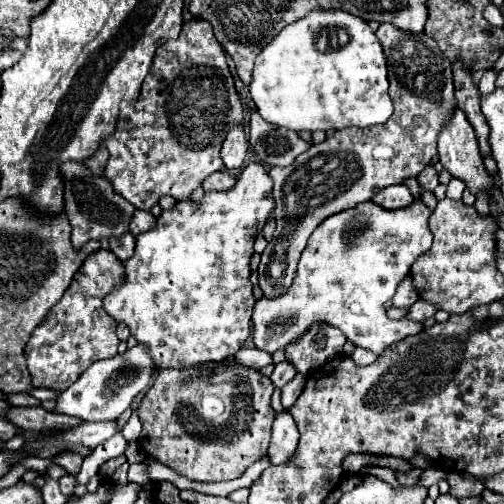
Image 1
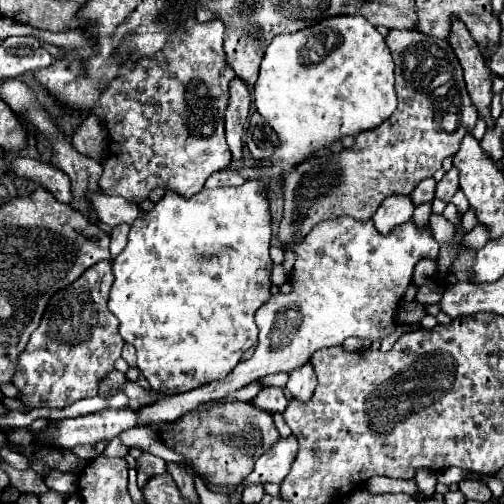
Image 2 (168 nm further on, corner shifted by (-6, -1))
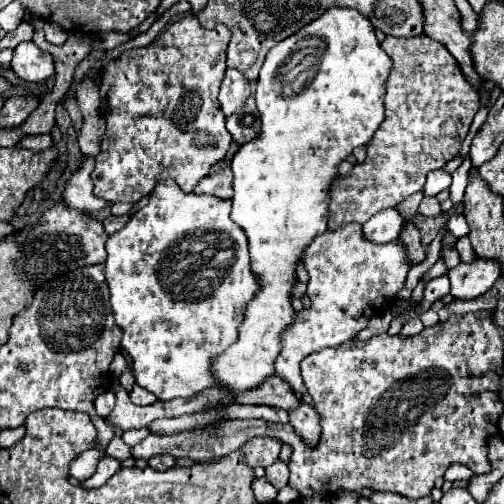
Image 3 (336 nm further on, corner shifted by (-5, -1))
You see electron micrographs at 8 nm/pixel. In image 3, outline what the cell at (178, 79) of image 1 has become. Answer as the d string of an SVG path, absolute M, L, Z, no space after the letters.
M186 13L180 21L166 29L168 31L160 33L148 47L124 51L100 73L102 119L106 121L106 133L100 143L100 155L96 155L92 181L94 195L108 199L108 203L138 203L160 179L168 177L174 179L184 193L190 193L198 181L208 175L208 169L228 153L232 137L224 127L224 115L218 105L218 89L226 71L230 29L226 25L216 25L216 29L208 31L192 13Z

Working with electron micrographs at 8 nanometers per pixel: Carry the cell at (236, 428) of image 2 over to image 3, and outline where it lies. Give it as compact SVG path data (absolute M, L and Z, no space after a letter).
M254 437L246 445L242 445L246 461L252 467L258 467L258 465L268 467L270 463L278 461L280 449L282 449L282 441L272 437Z

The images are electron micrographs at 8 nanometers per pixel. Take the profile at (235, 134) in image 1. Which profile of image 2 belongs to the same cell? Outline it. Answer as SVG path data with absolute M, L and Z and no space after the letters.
M235 77L229 85L229 107L225 113L225 133L227 133L227 145L229 151L233 155L233 161L241 161L243 159L243 125L249 117L249 91L245 87L245 83Z

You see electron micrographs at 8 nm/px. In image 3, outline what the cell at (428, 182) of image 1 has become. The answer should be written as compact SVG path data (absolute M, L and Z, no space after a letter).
M418 191L418 193L414 193L414 195L410 195L410 199L404 199L396 209L400 211L400 215L404 217L404 219L410 219L410 217L414 217L416 215L416 211L418 211L418 205L420 205L420 201L422 201L422 191Z

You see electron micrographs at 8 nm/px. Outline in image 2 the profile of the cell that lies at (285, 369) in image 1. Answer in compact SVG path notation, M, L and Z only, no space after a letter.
M265 387L255 399L255 405L259 405L259 409L265 409L269 413L283 413L287 407L287 399L285 399L285 389L283 387Z

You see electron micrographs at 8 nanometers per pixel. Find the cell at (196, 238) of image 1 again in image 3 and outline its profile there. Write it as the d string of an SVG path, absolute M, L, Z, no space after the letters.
M164 179L162 183L156 183L154 191L150 193L148 203L130 217L130 221L116 233L112 233L106 241L106 283L110 287L110 303L114 311L116 325L122 329L122 347L130 353L134 359L134 377L136 383L154 393L158 401L170 401L176 397L194 397L196 393L214 387L214 377L210 375L210 357L220 355L222 351L228 349L238 339L238 325L244 319L244 309L248 301L256 295L258 291L258 281L254 273L250 271L250 257L248 257L248 239L242 233L242 229L230 219L230 209L232 201L230 199L218 199L212 195L196 195L196 193L184 193L172 179Z

